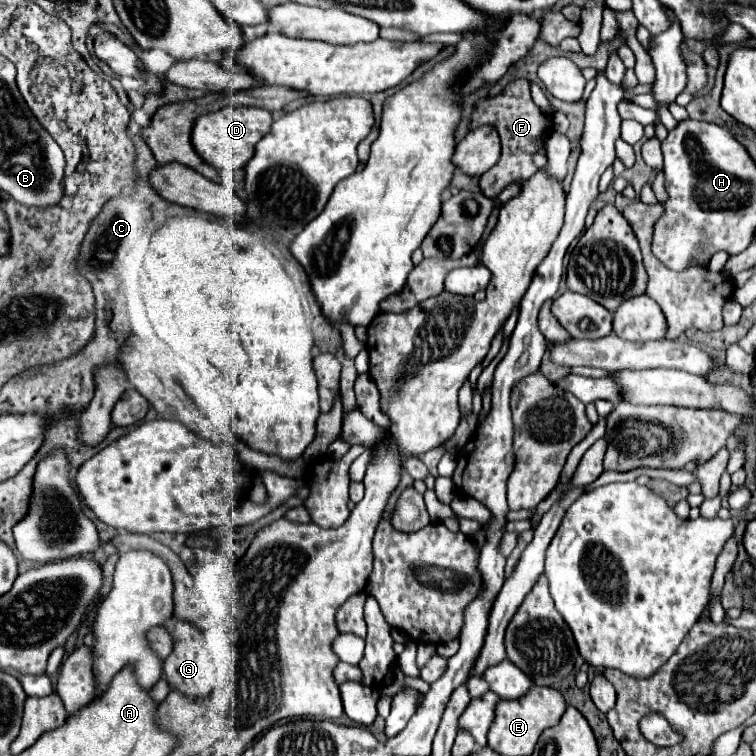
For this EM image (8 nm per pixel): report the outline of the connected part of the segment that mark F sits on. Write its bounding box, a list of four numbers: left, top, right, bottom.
[470,78,552,198]

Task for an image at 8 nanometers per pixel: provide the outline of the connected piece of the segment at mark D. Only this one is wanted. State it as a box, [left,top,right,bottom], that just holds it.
[192,108,272,170]

